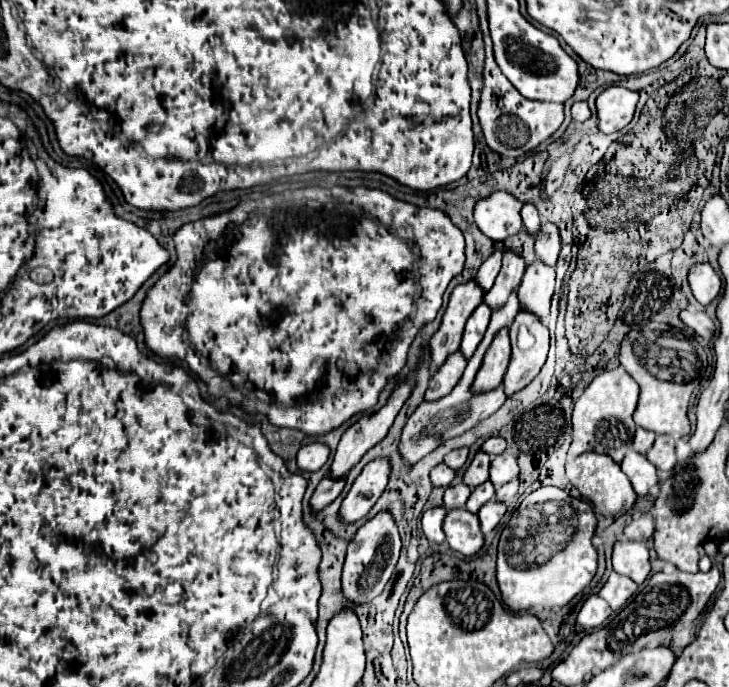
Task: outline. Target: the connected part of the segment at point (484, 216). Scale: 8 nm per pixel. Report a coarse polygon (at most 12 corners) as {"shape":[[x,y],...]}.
{"shape":[[496,191],[476,203],[478,229],[504,241],[522,229],[522,203]]}

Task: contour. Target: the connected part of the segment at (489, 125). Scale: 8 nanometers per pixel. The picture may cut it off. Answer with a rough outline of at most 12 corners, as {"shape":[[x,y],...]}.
{"shape":[[486,43],[478,119],[486,145],[520,157],[564,121],[522,97]]}

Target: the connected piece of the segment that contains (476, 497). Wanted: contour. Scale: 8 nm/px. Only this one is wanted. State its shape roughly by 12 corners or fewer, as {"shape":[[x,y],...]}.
{"shape":[[490,481],[472,491],[466,509],[478,513],[486,501],[494,497]]}

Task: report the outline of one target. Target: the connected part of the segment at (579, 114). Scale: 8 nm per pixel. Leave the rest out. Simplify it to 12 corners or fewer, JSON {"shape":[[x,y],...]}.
{"shape":[[586,101],[572,105],[574,121],[586,121],[592,113]]}

